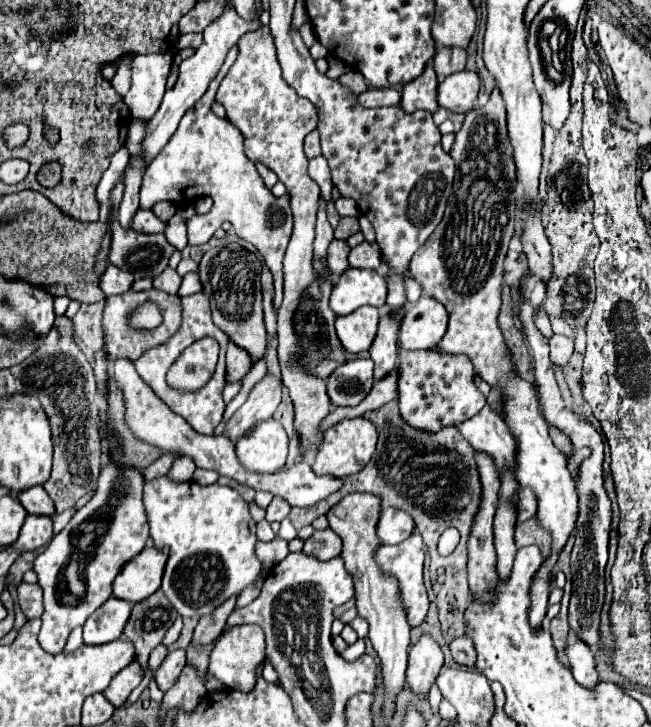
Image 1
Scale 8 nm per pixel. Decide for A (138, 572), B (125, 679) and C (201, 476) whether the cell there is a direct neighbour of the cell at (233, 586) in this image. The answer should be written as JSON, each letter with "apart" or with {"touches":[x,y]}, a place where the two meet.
{"A":{"touches":[165,562]},"B":"apart","C":{"touches":[203,484]}}

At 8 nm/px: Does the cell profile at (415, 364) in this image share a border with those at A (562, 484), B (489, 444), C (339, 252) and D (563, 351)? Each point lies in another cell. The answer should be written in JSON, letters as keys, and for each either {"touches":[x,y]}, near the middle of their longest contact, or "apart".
{"A":{"touches":[458,354]},"B":{"touches":[471,416]},"C":"apart","D":"apart"}

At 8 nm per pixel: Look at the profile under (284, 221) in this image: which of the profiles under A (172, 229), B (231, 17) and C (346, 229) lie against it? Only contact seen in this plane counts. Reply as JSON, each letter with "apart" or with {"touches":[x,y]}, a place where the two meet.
{"A":{"touches":[186,232]},"B":{"touches":[191,106]},"C":"apart"}

